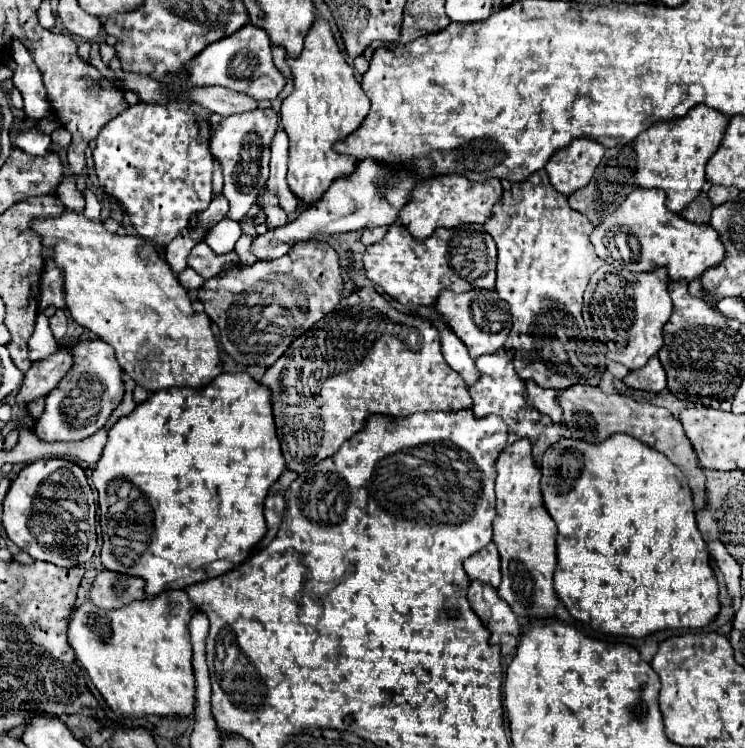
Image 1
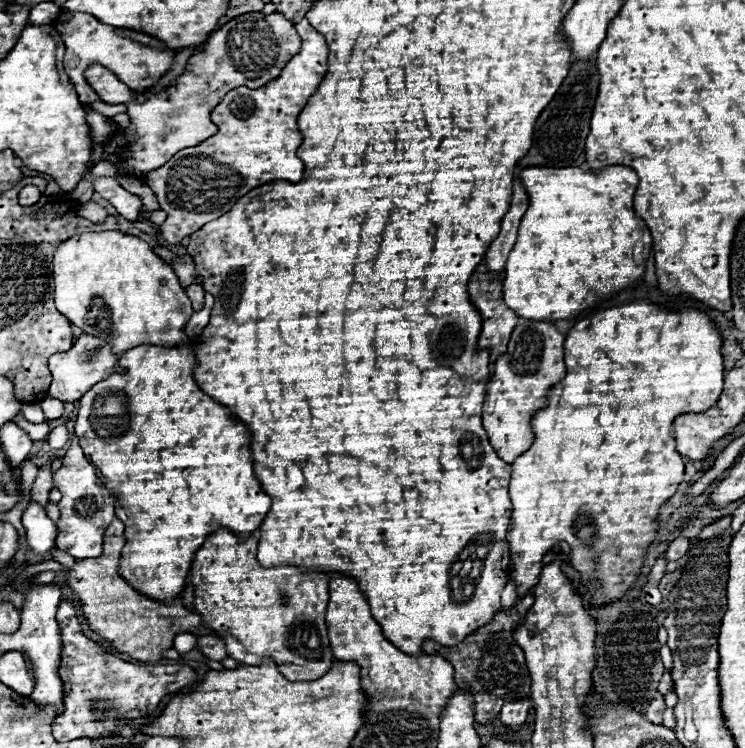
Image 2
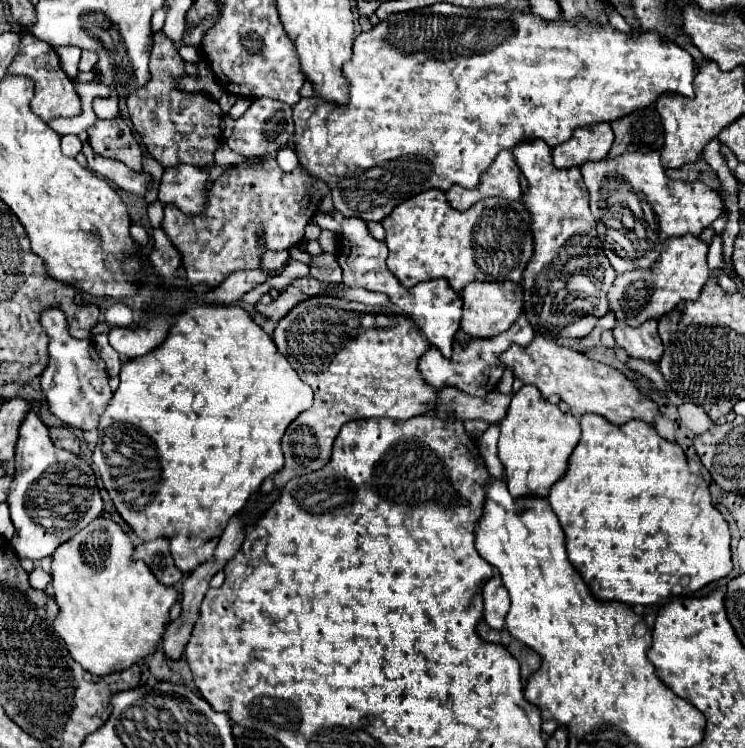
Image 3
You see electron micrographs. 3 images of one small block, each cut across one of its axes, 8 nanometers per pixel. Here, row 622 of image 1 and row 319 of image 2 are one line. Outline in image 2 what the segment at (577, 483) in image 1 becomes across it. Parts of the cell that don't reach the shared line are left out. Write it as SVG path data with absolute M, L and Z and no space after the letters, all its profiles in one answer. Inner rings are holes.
M636 300L630 304L622 306L612 306L606 310L598 310L594 316L582 318L576 322L576 326L568 332L566 342L564 342L564 354L566 354L566 378L556 384L548 396L548 406L538 410L532 418L532 430L536 434L534 444L514 460L512 464L512 480L510 480L510 498L514 504L512 510L512 520L508 528L508 544L510 544L510 578L516 582L516 594L518 600L522 600L524 594L528 594L540 578L540 572L544 568L542 558L558 544L558 542L568 542L570 544L570 562L568 566L574 568L580 576L578 580L572 580L574 592L580 594L582 602L586 608L600 608L604 604L610 604L614 600L624 598L628 590L634 588L638 576L642 574L642 566L646 564L646 550L654 542L658 534L658 510L662 504L666 504L678 484L684 480L684 460L674 448L674 438L670 434L672 422L680 414L688 412L706 412L716 404L722 392L722 380L724 380L724 366L722 366L722 356L720 356L720 334L718 328L708 320L704 312L698 312L694 308L682 308L680 312L664 310L656 304L650 304L648 300Z

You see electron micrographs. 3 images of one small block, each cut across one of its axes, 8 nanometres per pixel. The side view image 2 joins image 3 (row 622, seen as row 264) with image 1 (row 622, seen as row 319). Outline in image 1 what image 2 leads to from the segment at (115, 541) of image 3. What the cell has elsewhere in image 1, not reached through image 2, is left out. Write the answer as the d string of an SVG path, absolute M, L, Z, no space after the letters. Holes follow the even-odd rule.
M164 590L156 596L132 602L120 610L104 610L86 598L72 610L66 628L68 642L74 648L78 662L90 674L94 686L104 696L106 704L116 712L116 716L188 716L194 710L194 670L188 632L188 624L194 612L196 606L190 602L184 590Z

